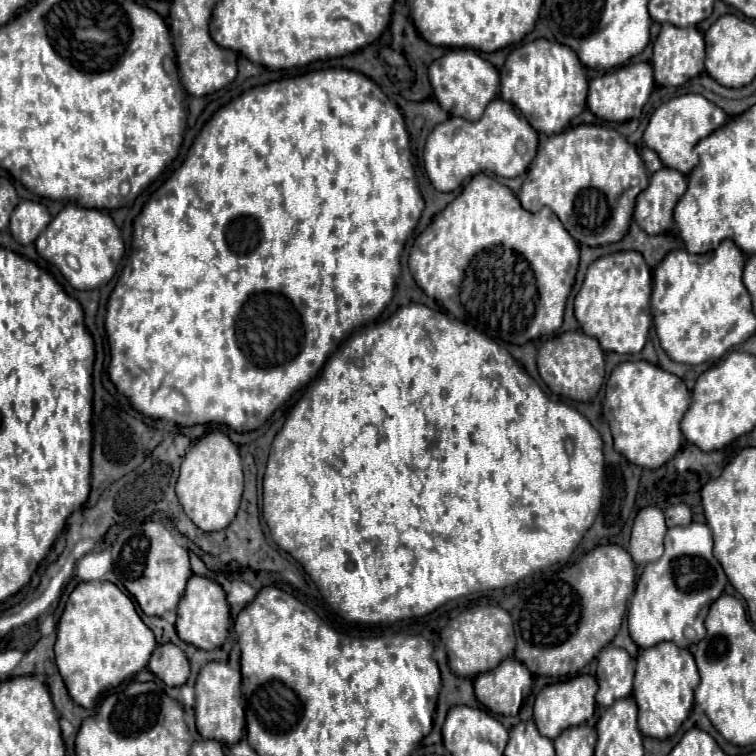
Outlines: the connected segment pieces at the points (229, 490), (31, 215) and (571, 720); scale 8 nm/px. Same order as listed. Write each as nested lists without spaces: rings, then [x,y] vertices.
[[[211,431],[197,439],[181,463],[175,491],[183,511],[197,527],[203,531],[225,529],[233,521],[243,493],[243,463],[239,447],[221,431]]]
[[[21,201],[19,207],[15,207],[15,211],[11,213],[9,231],[17,243],[29,245],[39,237],[39,231],[43,231],[49,221],[51,215],[43,203]]]
[[[577,675],[553,685],[547,685],[539,691],[537,699],[535,699],[535,723],[539,727],[541,735],[547,735],[549,739],[555,739],[561,731],[565,731],[567,727],[575,727],[585,723],[587,719],[591,719],[595,715],[595,693],[597,693],[599,685],[595,681],[593,675]]]

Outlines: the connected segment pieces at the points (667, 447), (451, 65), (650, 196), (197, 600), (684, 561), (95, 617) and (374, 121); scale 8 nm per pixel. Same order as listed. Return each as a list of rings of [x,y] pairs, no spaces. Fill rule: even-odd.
[[[625,361],[613,369],[605,385],[603,417],[609,421],[615,449],[621,455],[639,467],[657,469],[681,449],[679,421],[689,405],[691,393],[677,375],[649,361]]]
[[[453,49],[445,53],[441,59],[435,59],[429,67],[429,81],[433,87],[433,95],[437,103],[455,117],[463,119],[479,119],[491,99],[497,97],[499,91],[499,73],[491,65],[491,61],[483,59],[473,49]]]
[[[663,167],[651,175],[649,187],[637,195],[635,223],[651,233],[667,233],[673,225],[673,207],[687,189],[687,177],[677,169]]]
[[[193,575],[187,581],[185,593],[179,601],[179,609],[177,609],[177,633],[185,643],[191,643],[199,649],[217,649],[225,643],[227,635],[229,635],[229,603],[225,599],[225,591],[223,587],[209,579],[209,577],[199,577]]]
[[[691,523],[687,527],[671,527],[665,535],[665,553],[661,555],[661,559],[645,565],[645,569],[637,581],[637,589],[631,599],[629,617],[627,617],[631,639],[641,649],[653,647],[655,643],[661,643],[661,641],[671,641],[679,647],[689,647],[691,643],[701,639],[701,635],[691,635],[689,629],[695,625],[699,613],[723,593],[725,583],[727,583],[727,577],[723,573],[723,567],[713,557],[711,529],[703,523]]]
[[[89,581],[73,589],[57,623],[55,663],[71,699],[91,709],[105,689],[115,689],[145,669],[155,647],[155,635],[135,611],[131,597],[115,583]]]
[[[333,67],[271,81],[245,91],[213,113],[203,127],[203,135],[199,133],[189,149],[185,163],[151,195],[133,223],[131,255],[109,297],[105,317],[105,331],[111,347],[111,381],[145,417],[179,425],[225,423],[239,433],[257,429],[293,391],[307,385],[321,371],[327,357],[351,331],[381,315],[393,297],[395,281],[401,273],[399,257],[405,239],[415,229],[423,209],[425,201],[415,181],[409,133],[401,109],[367,75]]]

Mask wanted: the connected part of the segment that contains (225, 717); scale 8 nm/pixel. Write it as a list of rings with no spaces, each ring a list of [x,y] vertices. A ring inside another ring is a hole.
[[[211,661],[203,665],[199,677],[195,681],[195,717],[197,717],[197,731],[203,739],[215,739],[227,745],[241,741],[245,729],[245,711],[239,701],[241,693],[241,671],[231,667],[229,663]]]

